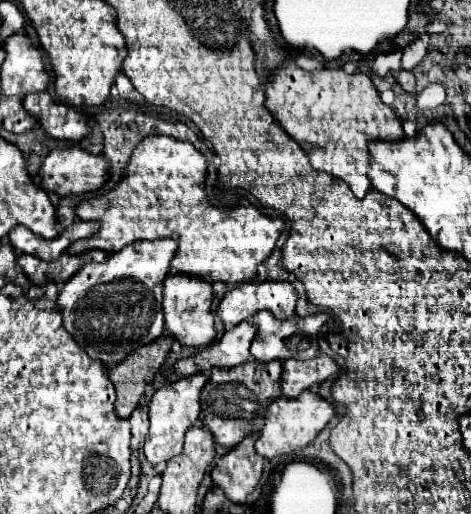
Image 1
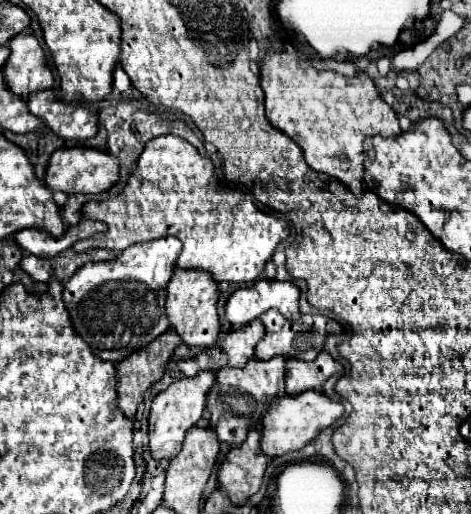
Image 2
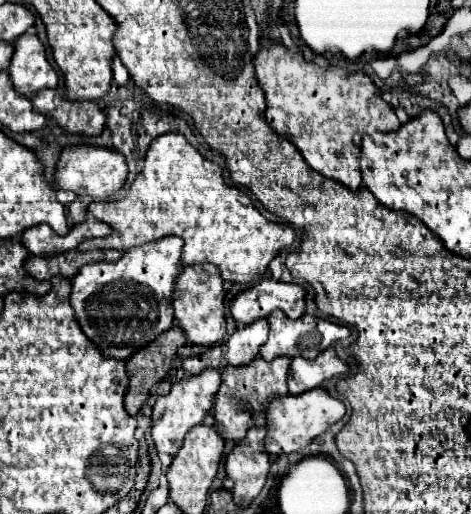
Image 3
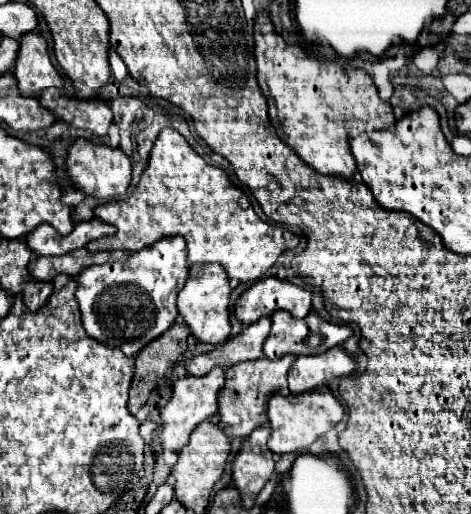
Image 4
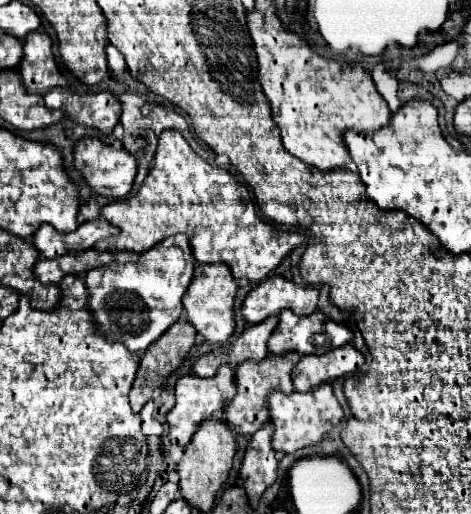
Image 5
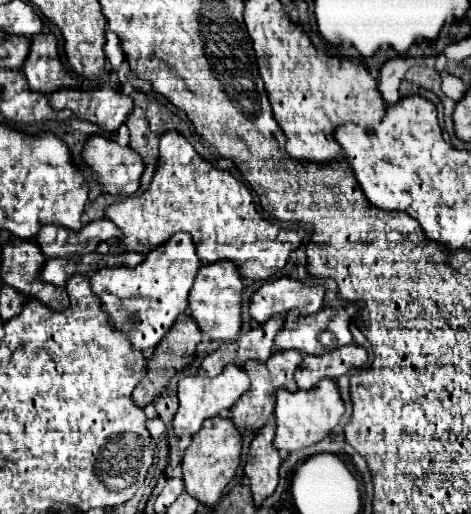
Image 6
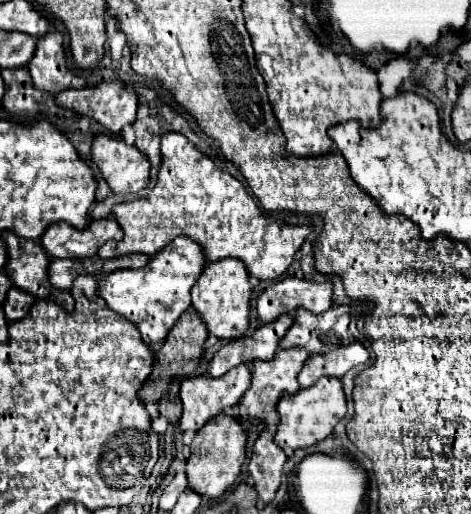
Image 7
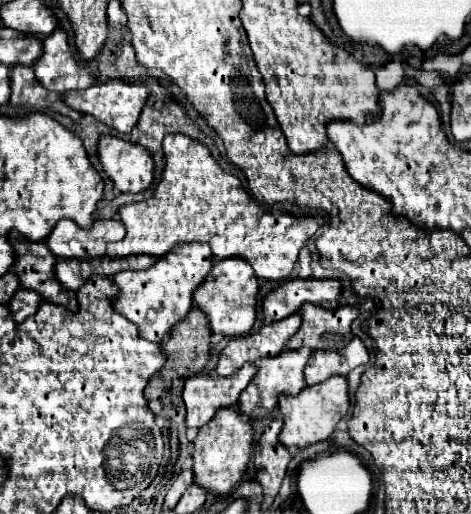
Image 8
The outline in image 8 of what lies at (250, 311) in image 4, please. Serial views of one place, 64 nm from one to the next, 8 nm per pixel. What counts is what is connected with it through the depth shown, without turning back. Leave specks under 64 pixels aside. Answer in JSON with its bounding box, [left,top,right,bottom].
[264,280,342,322]

